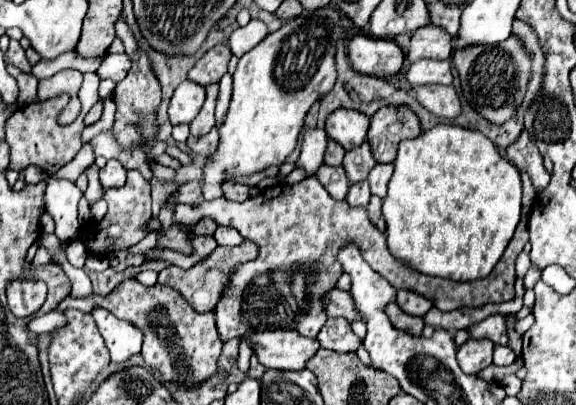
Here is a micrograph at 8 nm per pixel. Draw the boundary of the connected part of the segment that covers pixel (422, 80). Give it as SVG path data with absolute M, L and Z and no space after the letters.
M422 59L410 65L406 79L412 87L418 85L428 85L428 83L442 83L442 85L452 85L452 71L450 71L450 61L430 61Z

